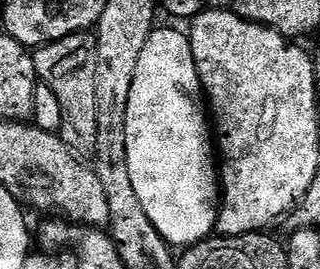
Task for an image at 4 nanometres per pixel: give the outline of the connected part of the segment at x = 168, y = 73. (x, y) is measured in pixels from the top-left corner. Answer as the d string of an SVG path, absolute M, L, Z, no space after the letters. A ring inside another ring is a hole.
M154 27L151 38L147 38L147 46L143 46L143 54L139 54L139 66L135 66L135 82L131 82L131 98L127 98L127 167L131 170L131 183L135 186L135 195L138 196L143 210L147 210L151 226L155 226L155 230L159 230L161 237L174 249L184 250L214 235L219 211L219 164L216 159L209 160L211 120L207 115L207 104L203 99L201 79L197 73L195 58L191 54L189 37L184 31L176 32L173 28L161 27Z

